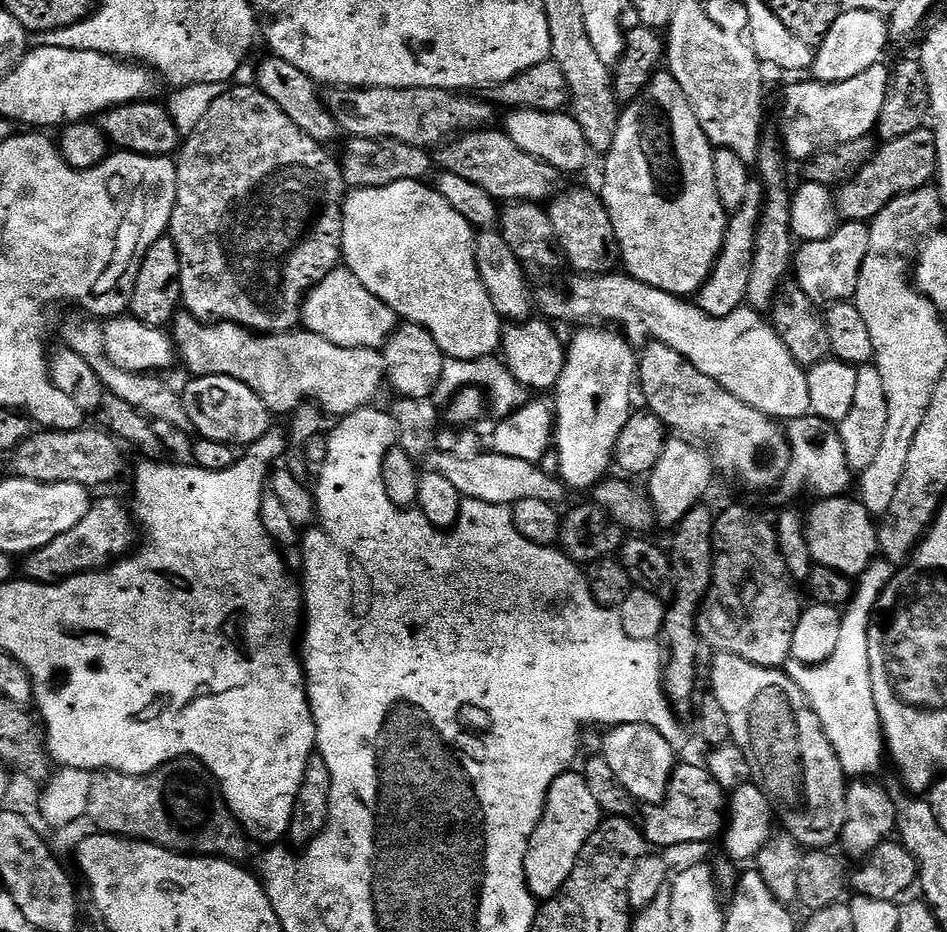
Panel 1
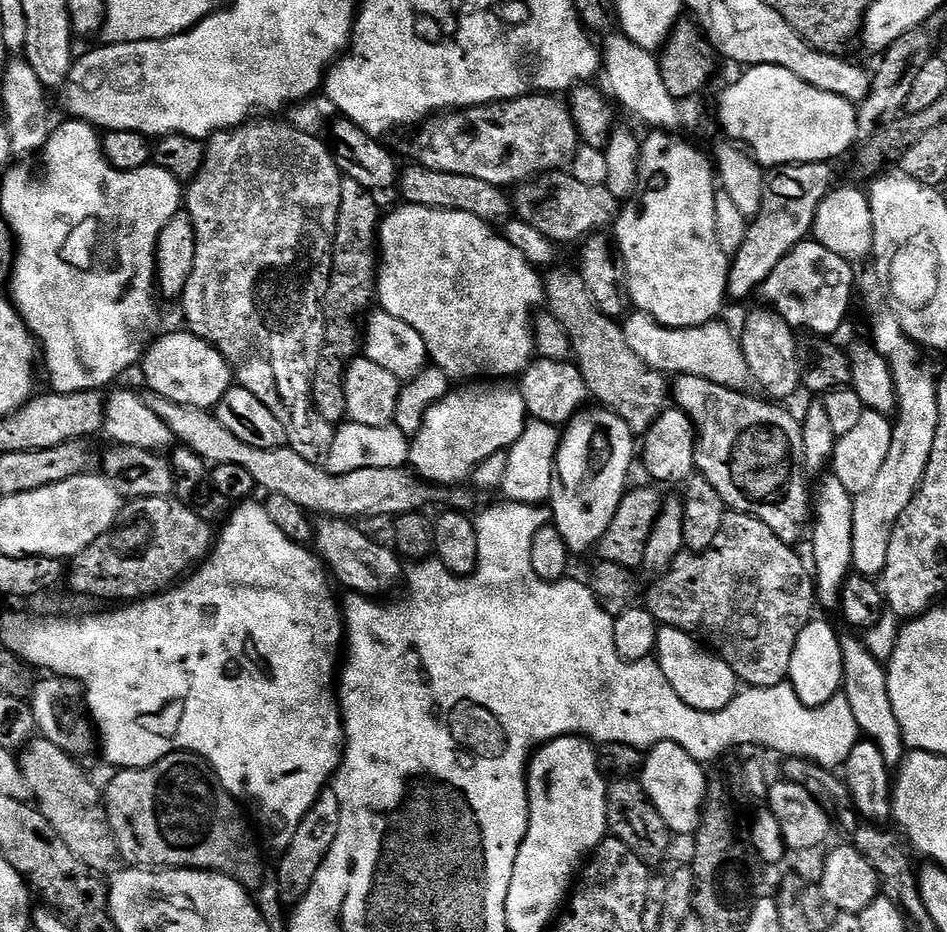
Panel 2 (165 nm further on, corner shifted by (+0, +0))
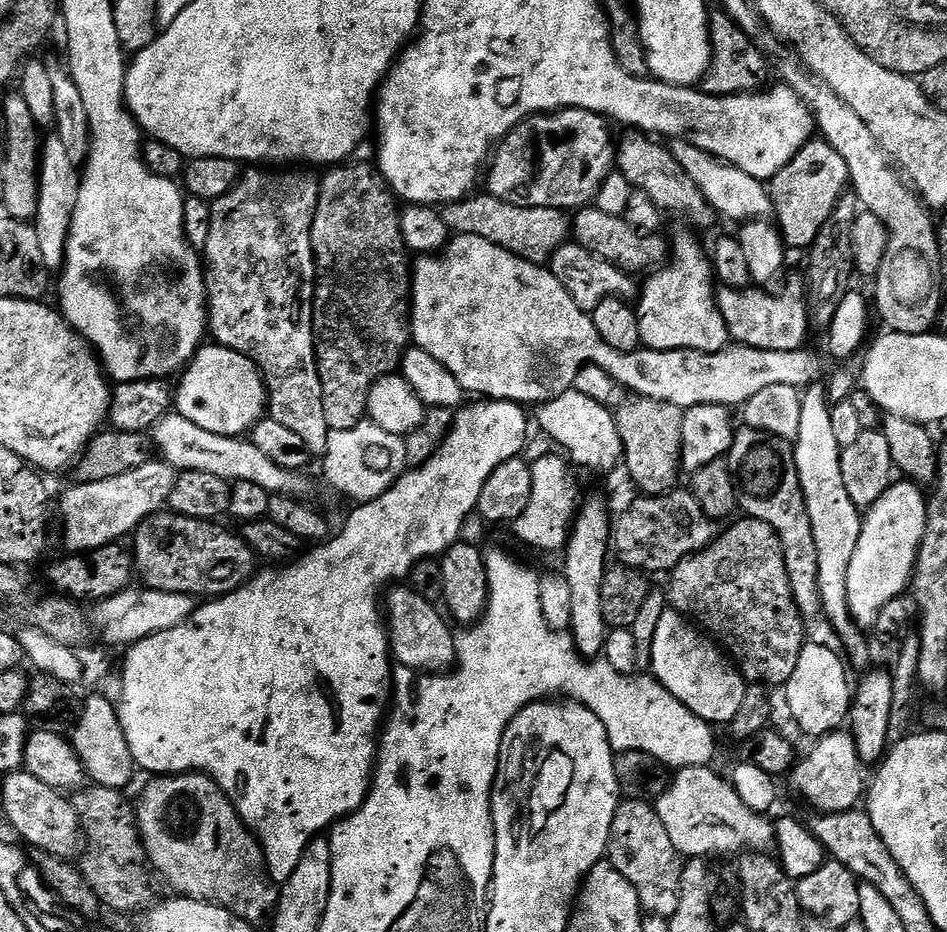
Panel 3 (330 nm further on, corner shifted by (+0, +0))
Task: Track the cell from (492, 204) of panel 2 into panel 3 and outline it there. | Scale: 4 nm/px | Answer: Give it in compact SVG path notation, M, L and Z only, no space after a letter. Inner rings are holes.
M469 194L462 200L456 200L452 204L443 205L442 215L449 233L457 236L477 236L478 238L486 238L486 242L494 242L498 246L505 248L510 254L514 254L518 258L529 260L532 264L541 266L547 265L554 253L564 244L569 243L570 240L569 217L559 208L514 206L510 202L502 202L498 198L494 198L487 194Z

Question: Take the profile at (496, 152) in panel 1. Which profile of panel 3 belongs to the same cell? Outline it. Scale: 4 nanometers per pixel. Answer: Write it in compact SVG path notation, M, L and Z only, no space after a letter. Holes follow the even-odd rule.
M594 206L579 209L571 217L570 232L575 243L584 247L590 254L605 259L618 270L629 274L651 273L653 270L667 265L670 260L670 244L667 239L663 240L663 235L645 234L634 230L634 226L630 226L630 222L624 216L602 214L602 210L598 210Z

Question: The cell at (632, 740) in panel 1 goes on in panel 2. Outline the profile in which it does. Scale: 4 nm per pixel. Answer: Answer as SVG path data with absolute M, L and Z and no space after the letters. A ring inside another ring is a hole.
M658 742L647 749L638 783L643 786L658 814L662 814L662 822L666 822L673 837L691 837L700 825L700 813L704 811L709 781L709 777L704 776L704 768L701 761L690 758L690 754L686 754L686 750L674 742Z

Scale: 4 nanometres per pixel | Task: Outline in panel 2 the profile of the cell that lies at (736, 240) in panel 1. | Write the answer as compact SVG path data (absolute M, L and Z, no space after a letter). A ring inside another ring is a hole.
M828 162L818 164L786 164L771 169L764 177L764 197L760 213L749 223L746 242L742 250L731 257L728 265L727 299L744 300L752 291L759 289L770 278L774 266L794 250L803 240L809 239L816 227L818 206L828 197L834 187L833 165Z

